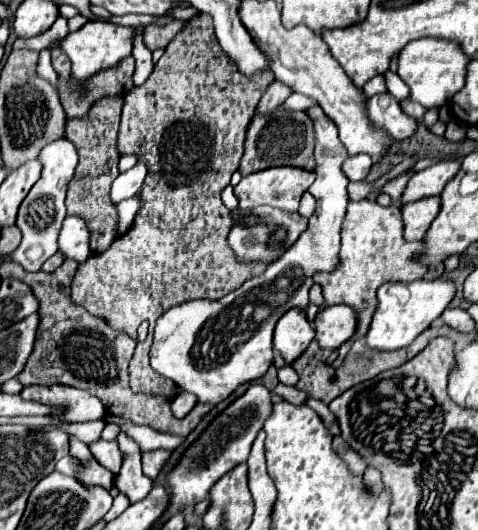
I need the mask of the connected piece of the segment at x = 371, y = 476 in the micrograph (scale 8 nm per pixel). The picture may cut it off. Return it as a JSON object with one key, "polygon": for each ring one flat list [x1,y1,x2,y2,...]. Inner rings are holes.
{"polygon":[[367,467,363,478,366,489,369,492,372,492,372,489,374,494,379,494,382,491,384,485,379,470,373,467]]}

